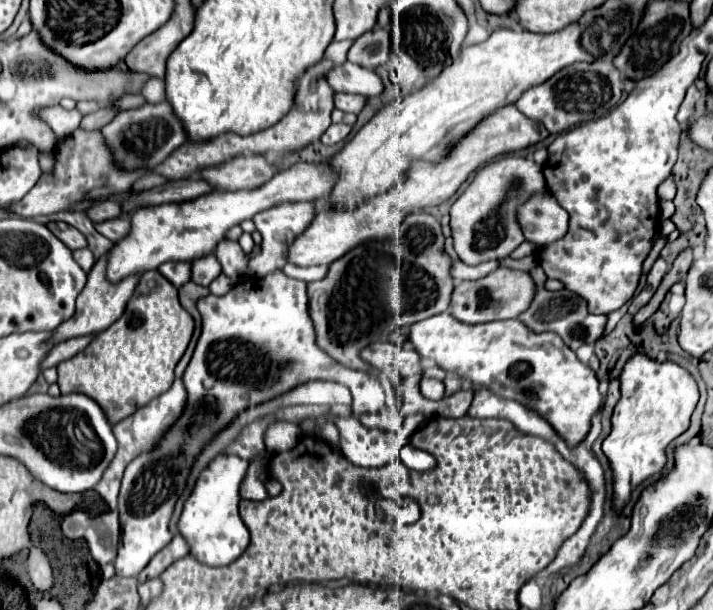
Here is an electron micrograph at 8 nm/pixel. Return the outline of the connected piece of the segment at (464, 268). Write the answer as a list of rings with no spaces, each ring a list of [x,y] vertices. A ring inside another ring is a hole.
[[[452,261],[452,267],[450,267],[450,275],[455,282],[460,281],[474,281],[474,279],[480,279],[480,277],[486,277],[488,273],[492,273],[494,269],[498,267],[498,261],[488,261],[488,263],[482,263],[482,265],[476,265],[476,267],[470,267],[470,265],[464,265],[462,261]]]

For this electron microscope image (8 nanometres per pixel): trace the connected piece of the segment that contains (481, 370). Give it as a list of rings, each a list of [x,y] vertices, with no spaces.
[[[440,313],[440,317],[430,317],[426,321],[420,321],[418,325],[412,325],[408,337],[420,357],[432,359],[444,371],[454,371],[474,385],[494,389],[500,397],[514,399],[530,409],[538,409],[538,413],[546,417],[546,421],[570,445],[582,441],[590,431],[590,419],[602,401],[602,395],[598,391],[598,379],[588,365],[582,365],[578,361],[576,353],[570,351],[556,333],[532,333],[518,319],[466,325],[456,321],[450,313]]]

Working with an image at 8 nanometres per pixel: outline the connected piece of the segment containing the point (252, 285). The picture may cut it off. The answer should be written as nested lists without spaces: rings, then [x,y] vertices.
[[[274,271],[266,275],[264,279],[252,279],[242,285],[236,285],[224,297],[208,295],[200,299],[198,311],[202,313],[202,335],[194,349],[192,361],[186,367],[184,377],[182,377],[186,393],[188,393],[184,411],[176,419],[176,423],[168,427],[166,433],[158,439],[156,449],[152,447],[150,451],[140,453],[124,471],[120,501],[118,501],[122,547],[118,547],[118,557],[114,561],[116,575],[122,575],[122,577],[136,577],[148,565],[148,561],[172,541],[174,535],[170,533],[170,519],[174,513],[174,505],[178,497],[182,495],[182,491],[186,489],[190,471],[198,455],[242,411],[246,411],[248,407],[266,403],[274,397],[280,397],[308,381],[336,381],[336,383],[346,385],[354,395],[354,407],[352,407],[354,415],[374,413],[380,409],[380,399],[386,399],[388,381],[382,379],[378,371],[348,369],[336,363],[322,349],[318,349],[314,341],[314,327],[308,317],[308,293],[306,293],[304,281],[296,281],[296,279],[286,277],[282,271]]]

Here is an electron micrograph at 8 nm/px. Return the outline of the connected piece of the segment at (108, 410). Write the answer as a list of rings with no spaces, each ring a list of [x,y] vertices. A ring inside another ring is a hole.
[[[156,269],[146,271],[130,299],[126,313],[78,355],[58,365],[62,395],[84,393],[94,399],[112,425],[130,417],[150,399],[170,389],[174,367],[182,359],[194,335],[194,319],[178,301],[178,289]]]

